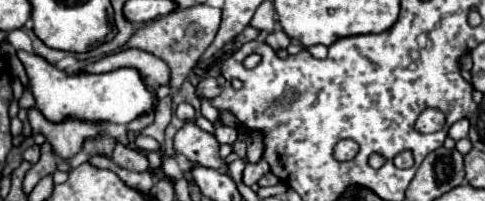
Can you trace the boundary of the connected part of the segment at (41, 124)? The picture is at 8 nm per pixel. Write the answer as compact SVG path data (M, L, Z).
M37 107L27 109L27 117L33 135L41 133L61 159L69 159L79 153L85 137L95 137L101 129L97 123L75 123L75 119L67 119L67 123L51 123L39 113Z

